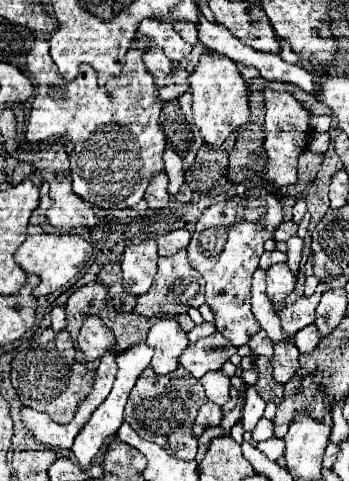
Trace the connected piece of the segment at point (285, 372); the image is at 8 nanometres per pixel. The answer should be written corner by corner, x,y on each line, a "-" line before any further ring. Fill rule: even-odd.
290,339
274,345
274,357
270,359
270,363
272,363
272,369
274,369
272,377
278,383
286,383
288,379
292,379
292,375
298,369
298,355
300,353

